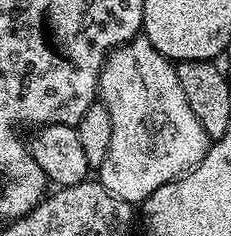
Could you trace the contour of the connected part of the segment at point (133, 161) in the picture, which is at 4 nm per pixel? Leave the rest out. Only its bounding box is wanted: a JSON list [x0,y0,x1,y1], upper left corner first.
[96,34,210,205]

